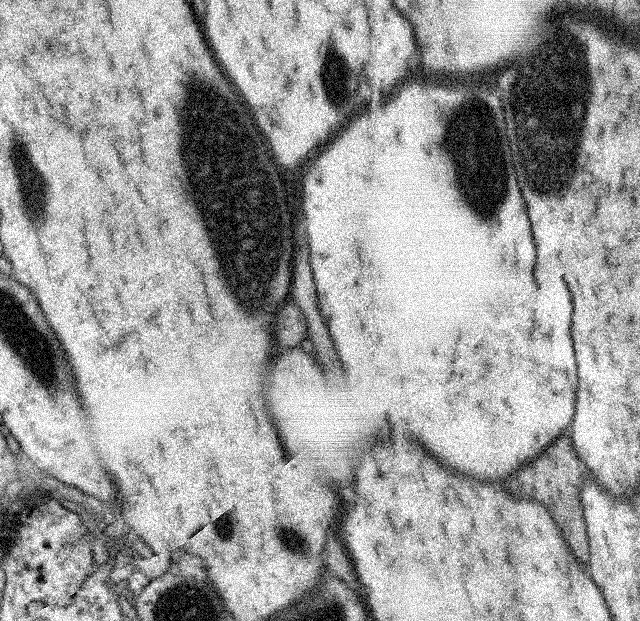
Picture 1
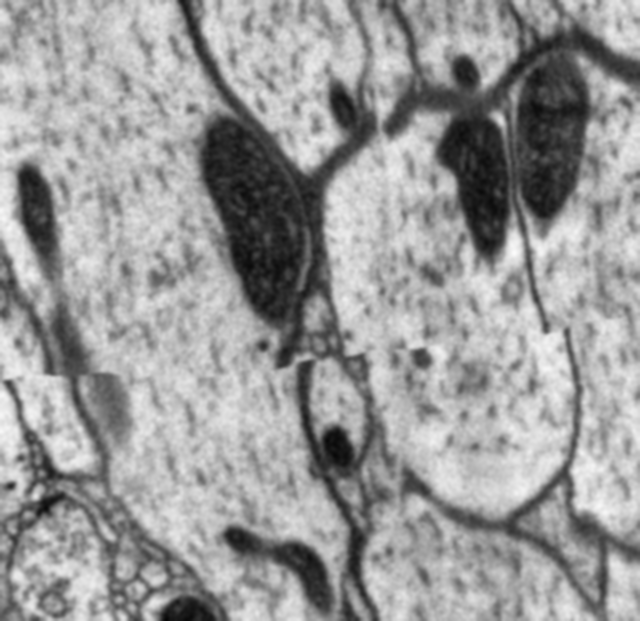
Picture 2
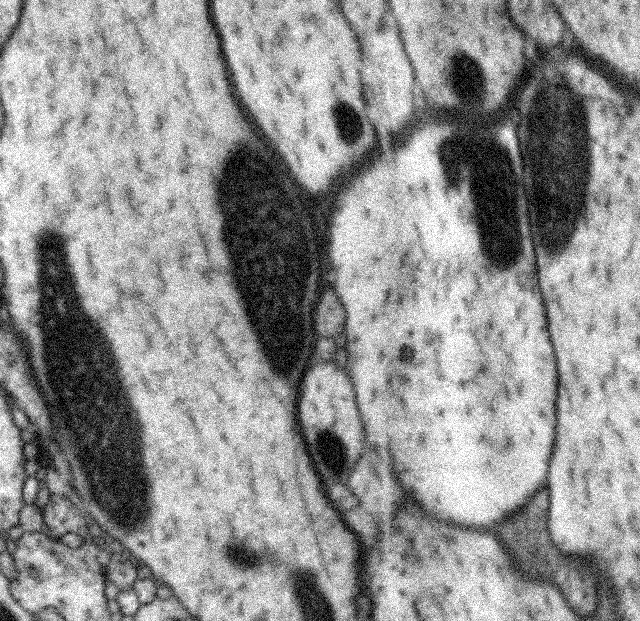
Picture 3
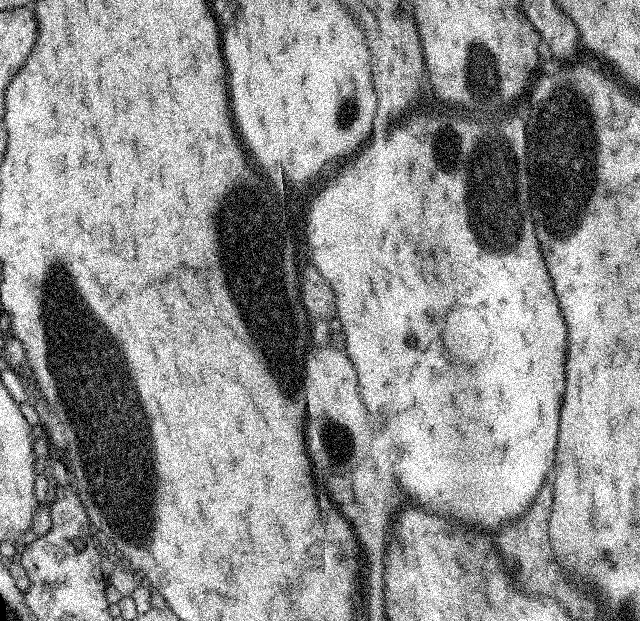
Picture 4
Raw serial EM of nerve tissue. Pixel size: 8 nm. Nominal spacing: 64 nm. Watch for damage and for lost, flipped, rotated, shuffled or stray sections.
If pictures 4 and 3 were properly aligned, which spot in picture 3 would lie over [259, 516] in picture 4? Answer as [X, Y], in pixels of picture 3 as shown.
[265, 503]

